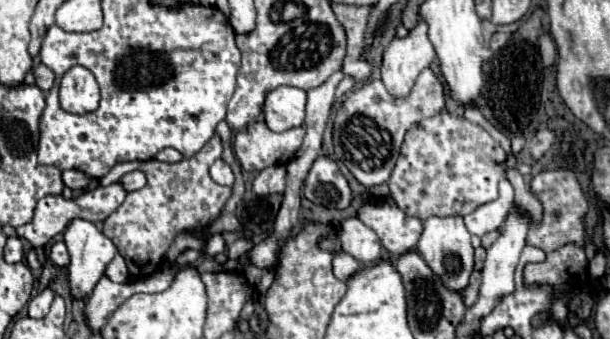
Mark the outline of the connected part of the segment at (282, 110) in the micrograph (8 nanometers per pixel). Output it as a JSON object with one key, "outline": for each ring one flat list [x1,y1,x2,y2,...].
{"outline":[[277,87,265,97,265,123,271,131,287,131,303,125,307,93,295,87]]}

